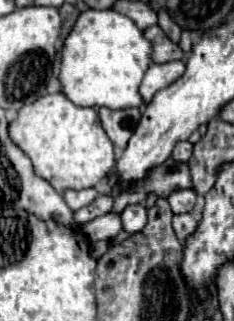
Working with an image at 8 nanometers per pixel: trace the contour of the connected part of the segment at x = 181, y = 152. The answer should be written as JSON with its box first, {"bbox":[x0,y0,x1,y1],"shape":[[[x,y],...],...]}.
{"bbox":[172,142,192,162],"shape":[[[178,142],[172,150],[172,158],[176,162],[188,162],[190,154],[192,154],[192,144],[190,142]]]}

